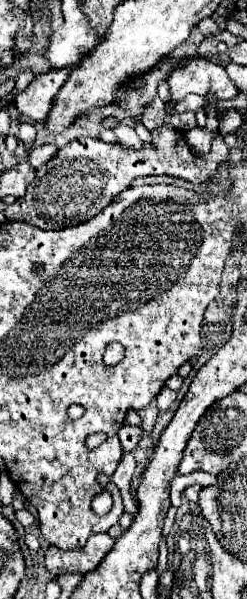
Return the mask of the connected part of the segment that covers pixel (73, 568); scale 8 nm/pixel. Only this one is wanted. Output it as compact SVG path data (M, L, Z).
M98 533L88 539L88 543L82 549L58 549L54 545L46 551L46 569L54 575L62 573L88 573L98 567L102 557L114 547L116 539L112 539L108 533Z

